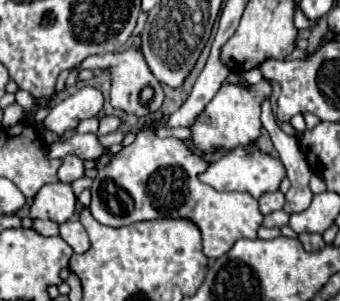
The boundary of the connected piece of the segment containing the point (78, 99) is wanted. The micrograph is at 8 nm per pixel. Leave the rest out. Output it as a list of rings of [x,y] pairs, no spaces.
[[[82,87],[64,101],[50,107],[50,113],[44,119],[44,125],[54,131],[66,131],[70,127],[78,127],[80,121],[96,117],[104,107],[102,93],[94,87]]]

